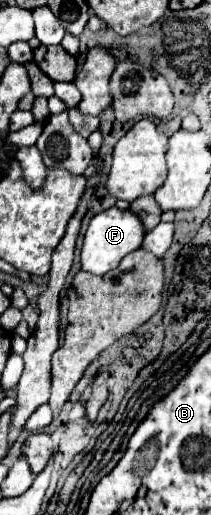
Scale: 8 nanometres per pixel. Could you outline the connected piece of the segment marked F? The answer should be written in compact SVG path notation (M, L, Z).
M109 208L99 212L83 238L83 248L81 248L81 270L83 272L91 272L91 274L105 274L113 268L117 268L117 264L121 262L123 256L127 256L129 252L137 250L143 242L143 224L141 220L129 212L129 210L119 210L119 208Z

